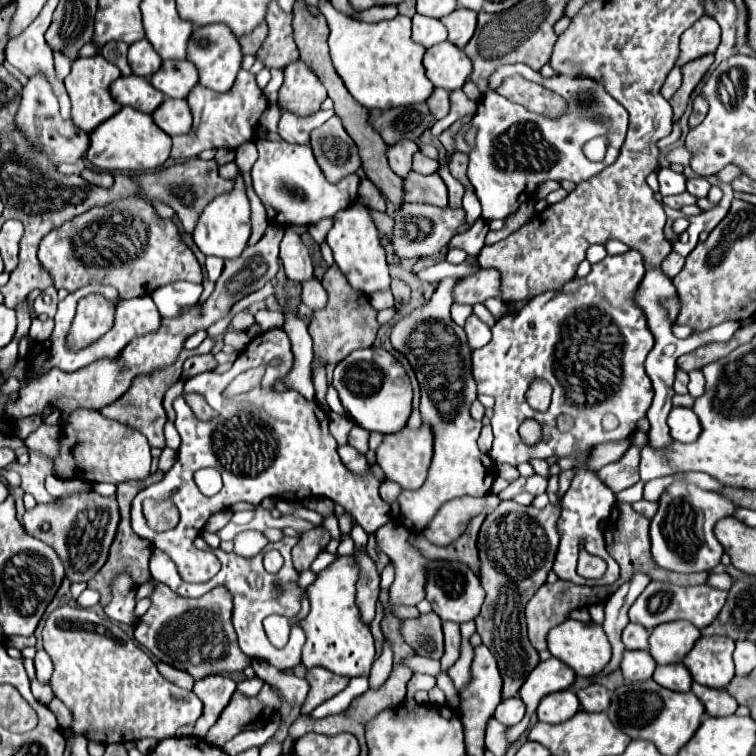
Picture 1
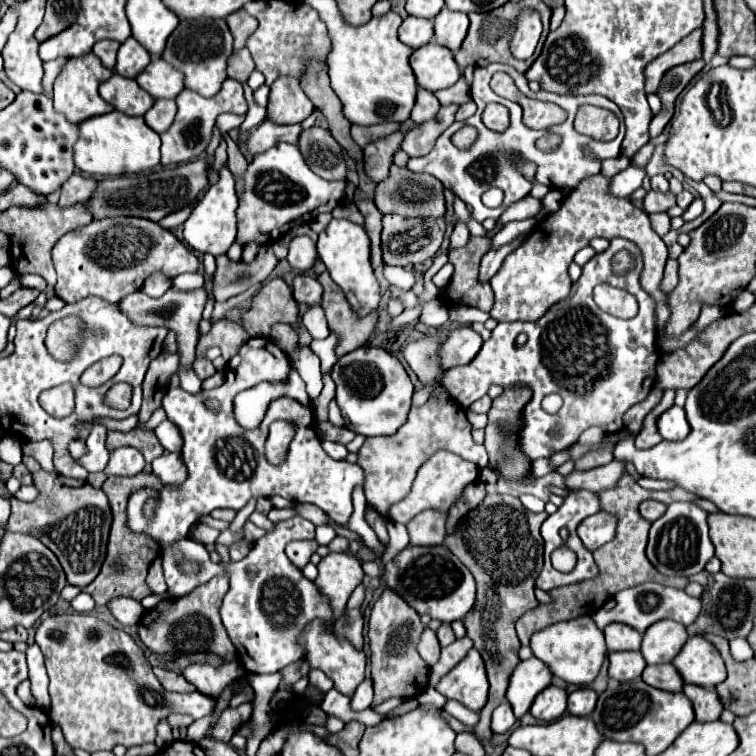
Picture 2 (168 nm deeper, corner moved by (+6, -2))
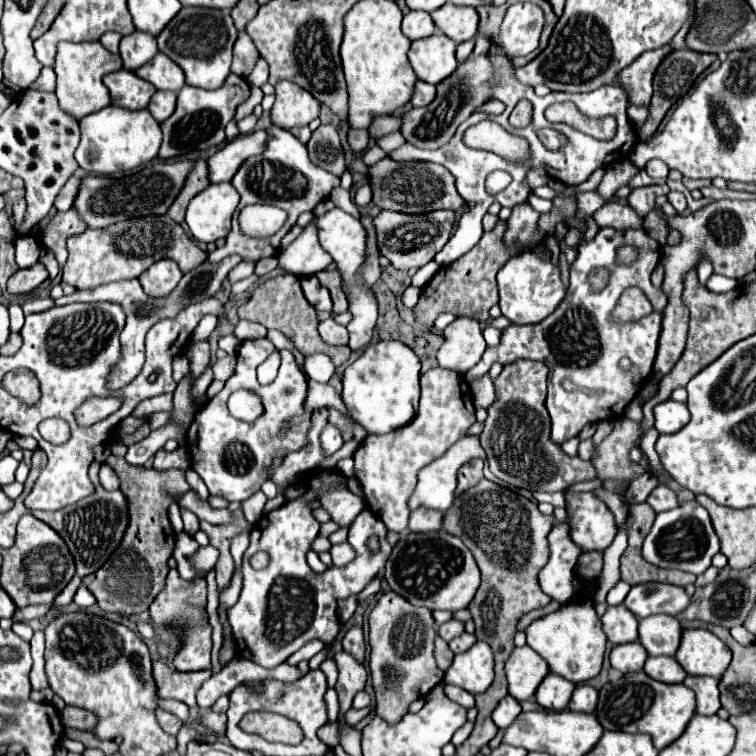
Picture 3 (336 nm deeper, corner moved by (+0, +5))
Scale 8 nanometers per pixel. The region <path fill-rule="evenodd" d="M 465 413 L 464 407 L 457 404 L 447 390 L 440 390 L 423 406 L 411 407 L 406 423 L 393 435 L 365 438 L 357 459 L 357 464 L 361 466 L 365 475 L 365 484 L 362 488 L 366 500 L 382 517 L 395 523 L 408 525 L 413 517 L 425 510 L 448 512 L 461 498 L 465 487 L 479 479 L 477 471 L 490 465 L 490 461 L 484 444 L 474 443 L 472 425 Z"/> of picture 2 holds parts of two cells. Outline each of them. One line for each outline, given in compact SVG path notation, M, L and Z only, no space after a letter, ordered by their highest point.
M440 390L423 406L411 407L406 423L393 435L365 438L357 459L357 464L361 466L365 475L362 488L366 500L382 517L387 519L389 508L410 493L418 469L437 450L444 449L455 453L478 468L490 465L484 444L476 444L472 439L472 425L465 413L464 407L457 404L447 390Z
M444 449L437 450L418 469L410 493L389 508L387 520L408 525L409 521L419 513L422 513L422 511L429 509L442 512L450 511L452 505L463 495L465 487L479 479L477 477L477 471L479 470L480 468L477 465L466 461L466 459L455 453Z

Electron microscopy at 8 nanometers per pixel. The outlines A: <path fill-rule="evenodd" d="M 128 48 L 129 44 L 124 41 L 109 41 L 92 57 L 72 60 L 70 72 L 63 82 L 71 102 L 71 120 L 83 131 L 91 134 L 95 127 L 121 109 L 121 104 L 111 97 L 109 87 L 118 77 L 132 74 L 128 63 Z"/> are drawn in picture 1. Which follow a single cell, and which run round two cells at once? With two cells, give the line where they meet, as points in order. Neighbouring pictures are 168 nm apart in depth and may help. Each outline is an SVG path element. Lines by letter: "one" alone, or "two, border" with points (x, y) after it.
A: two, border (99, 51), (106, 60), (109, 60), (118, 69), (121, 76)

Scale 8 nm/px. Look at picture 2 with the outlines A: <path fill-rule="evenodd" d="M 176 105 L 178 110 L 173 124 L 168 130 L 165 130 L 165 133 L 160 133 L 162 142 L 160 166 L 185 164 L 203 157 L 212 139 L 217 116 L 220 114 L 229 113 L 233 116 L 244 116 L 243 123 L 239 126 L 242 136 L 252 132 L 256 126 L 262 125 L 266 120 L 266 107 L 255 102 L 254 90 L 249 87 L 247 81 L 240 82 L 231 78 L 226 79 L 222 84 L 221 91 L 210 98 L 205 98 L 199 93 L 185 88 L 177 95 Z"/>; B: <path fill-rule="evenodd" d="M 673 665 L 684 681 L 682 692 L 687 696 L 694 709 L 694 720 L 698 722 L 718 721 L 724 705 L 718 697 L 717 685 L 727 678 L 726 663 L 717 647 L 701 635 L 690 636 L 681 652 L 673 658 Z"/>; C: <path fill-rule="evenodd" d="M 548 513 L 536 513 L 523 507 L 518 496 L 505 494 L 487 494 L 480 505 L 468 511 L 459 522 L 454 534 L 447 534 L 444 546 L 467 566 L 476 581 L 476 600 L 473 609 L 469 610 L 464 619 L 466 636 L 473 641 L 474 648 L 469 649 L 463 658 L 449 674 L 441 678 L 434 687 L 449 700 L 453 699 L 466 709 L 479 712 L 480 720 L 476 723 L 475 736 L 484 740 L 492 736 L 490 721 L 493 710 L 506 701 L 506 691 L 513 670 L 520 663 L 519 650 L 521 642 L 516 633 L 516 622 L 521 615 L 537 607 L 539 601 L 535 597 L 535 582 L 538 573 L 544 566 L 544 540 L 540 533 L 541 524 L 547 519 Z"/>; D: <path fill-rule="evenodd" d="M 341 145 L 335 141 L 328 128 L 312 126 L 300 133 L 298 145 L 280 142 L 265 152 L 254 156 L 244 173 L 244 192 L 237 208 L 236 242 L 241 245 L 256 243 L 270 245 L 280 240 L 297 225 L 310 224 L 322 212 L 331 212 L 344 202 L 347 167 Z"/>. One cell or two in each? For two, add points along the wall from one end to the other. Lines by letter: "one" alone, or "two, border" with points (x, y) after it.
A: two, border (242, 82), (243, 95), (247, 104), (245, 116)
B: two, border (684, 684), (692, 683), (714, 689)
C: two, border (473, 648), (482, 659), (489, 684), (487, 699), (480, 712)
D: two, border (298, 145), (298, 150), (304, 161), (314, 172), (329, 180), (342, 180)

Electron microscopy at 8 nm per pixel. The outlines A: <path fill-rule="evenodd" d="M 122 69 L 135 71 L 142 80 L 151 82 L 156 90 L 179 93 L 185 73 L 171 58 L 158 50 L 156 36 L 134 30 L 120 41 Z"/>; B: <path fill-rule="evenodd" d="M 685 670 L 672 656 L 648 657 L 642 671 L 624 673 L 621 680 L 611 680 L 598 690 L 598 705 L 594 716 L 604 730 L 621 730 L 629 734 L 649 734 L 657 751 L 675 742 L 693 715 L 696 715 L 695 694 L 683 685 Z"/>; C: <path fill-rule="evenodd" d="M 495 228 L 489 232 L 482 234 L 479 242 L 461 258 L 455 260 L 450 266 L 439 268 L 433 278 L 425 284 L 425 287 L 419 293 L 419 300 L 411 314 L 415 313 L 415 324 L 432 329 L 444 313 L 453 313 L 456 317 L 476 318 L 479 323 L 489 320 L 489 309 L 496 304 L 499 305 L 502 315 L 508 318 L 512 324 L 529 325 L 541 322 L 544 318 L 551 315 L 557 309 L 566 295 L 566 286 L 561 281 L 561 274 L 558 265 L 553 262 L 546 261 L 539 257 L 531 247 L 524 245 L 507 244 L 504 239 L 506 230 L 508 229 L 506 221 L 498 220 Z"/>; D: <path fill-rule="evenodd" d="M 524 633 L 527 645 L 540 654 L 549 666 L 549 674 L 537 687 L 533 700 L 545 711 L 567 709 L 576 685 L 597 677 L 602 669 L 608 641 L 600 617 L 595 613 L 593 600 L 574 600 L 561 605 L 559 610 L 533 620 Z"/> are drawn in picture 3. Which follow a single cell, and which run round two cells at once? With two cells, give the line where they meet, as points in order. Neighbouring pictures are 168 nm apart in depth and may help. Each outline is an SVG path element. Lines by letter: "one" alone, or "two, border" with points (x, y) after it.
A: two, border (158, 51), (148, 61), (134, 70)
B: two, border (642, 671), (659, 681), (681, 683)
C: two, border (530, 250), (524, 250), (511, 257), (495, 274), (498, 303)
D: two, border (549, 671), (558, 673), (576, 684)

